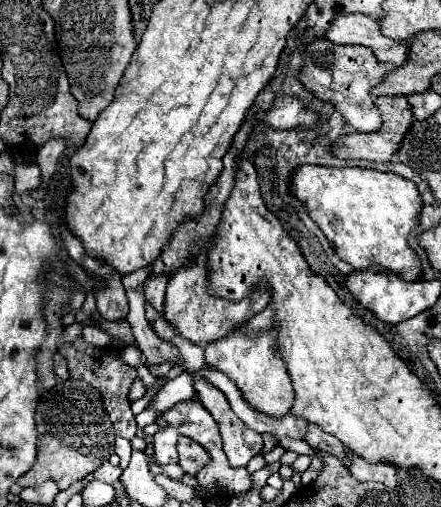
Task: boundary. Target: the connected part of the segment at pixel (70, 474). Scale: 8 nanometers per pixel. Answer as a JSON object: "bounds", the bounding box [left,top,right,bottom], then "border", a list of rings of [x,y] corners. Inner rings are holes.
{"bounds":[18,380,114,490],"border":[[[64,380],[40,398],[36,408],[36,432],[38,454],[34,466],[22,478],[18,478],[18,484],[22,488],[54,480],[60,490],[66,490],[68,486],[86,478],[98,466],[108,462],[110,454],[114,452],[114,430],[102,406],[102,398],[96,390],[92,390],[90,384],[80,380]]]}

